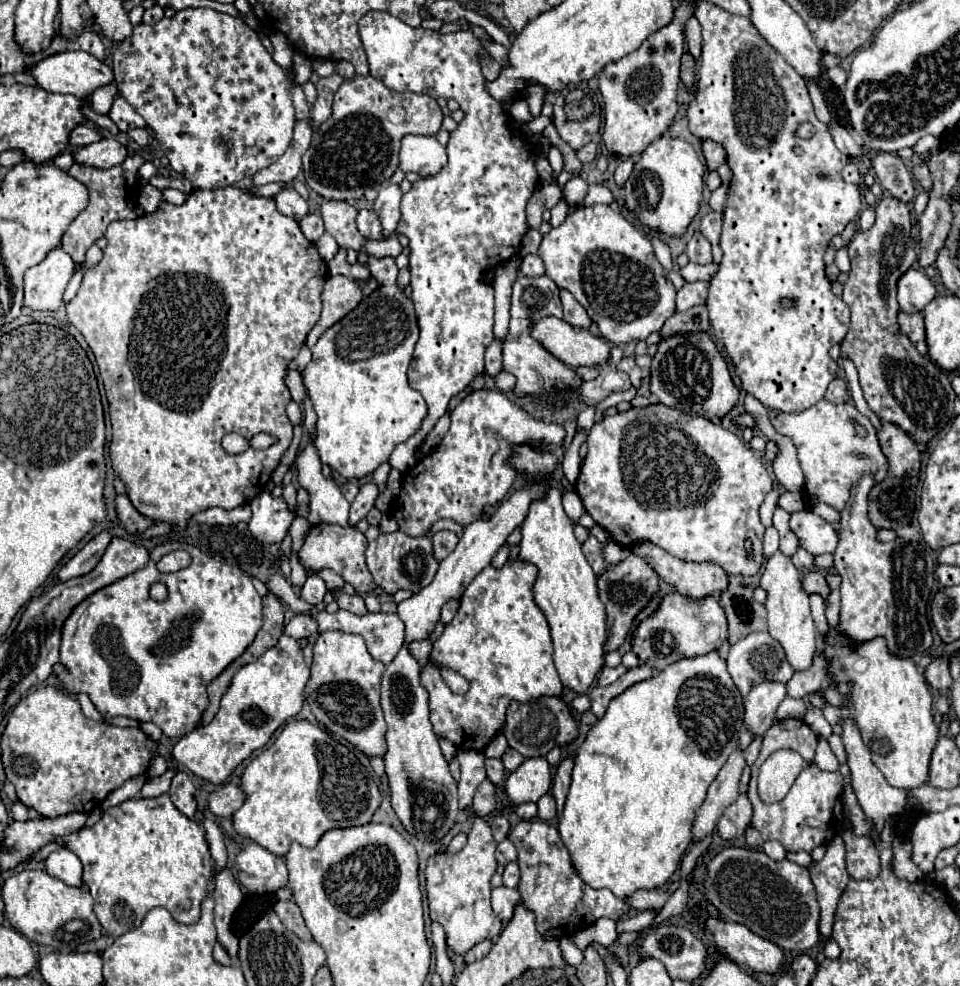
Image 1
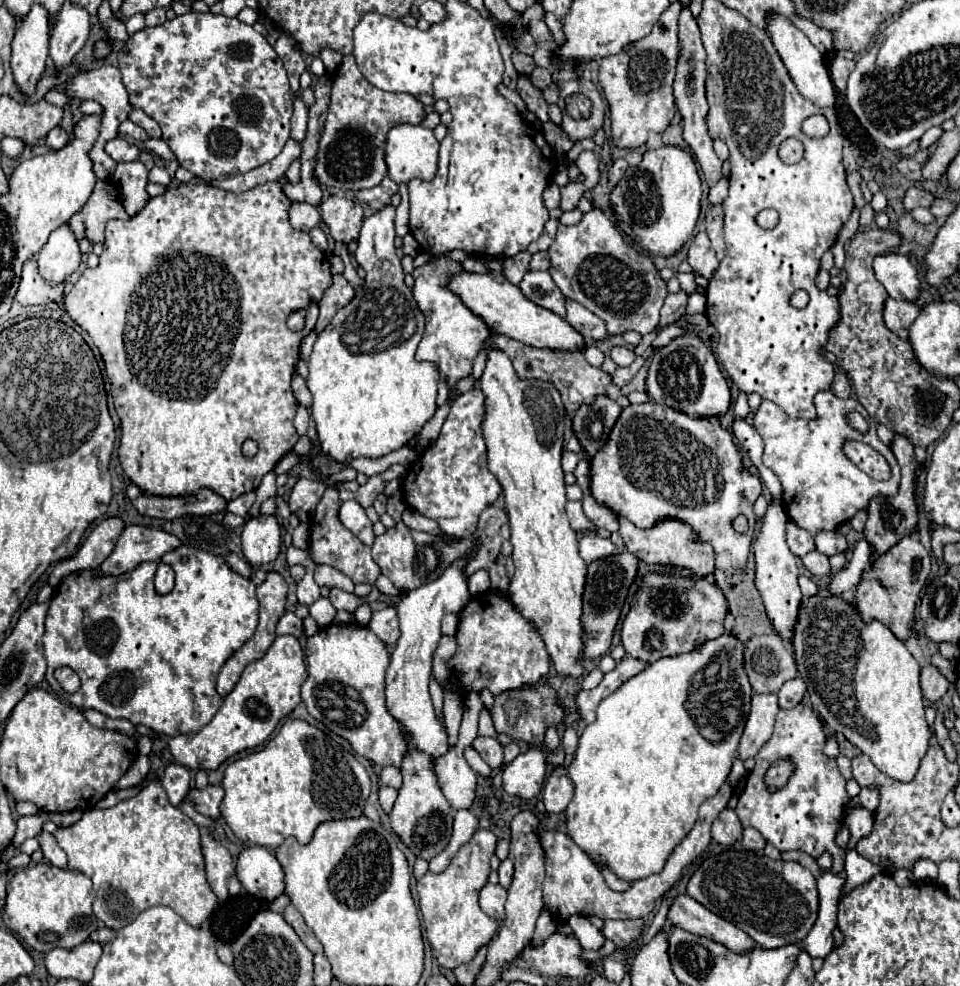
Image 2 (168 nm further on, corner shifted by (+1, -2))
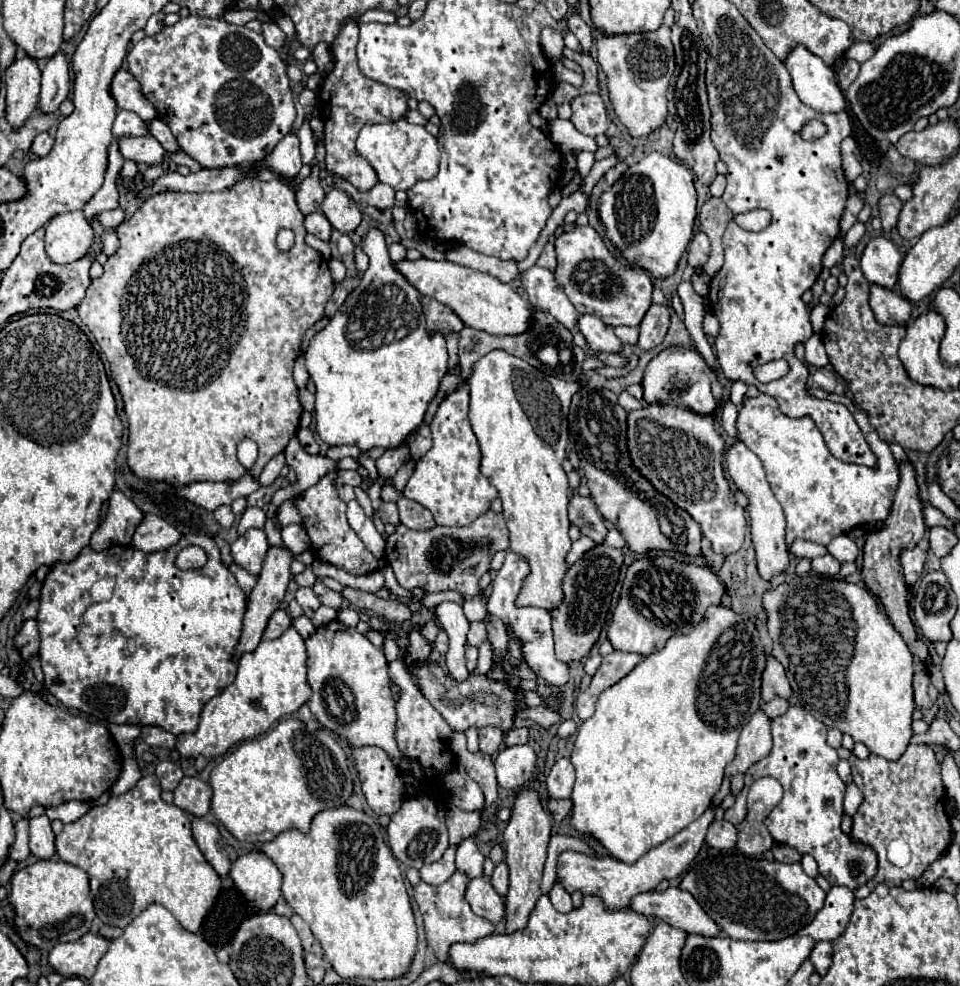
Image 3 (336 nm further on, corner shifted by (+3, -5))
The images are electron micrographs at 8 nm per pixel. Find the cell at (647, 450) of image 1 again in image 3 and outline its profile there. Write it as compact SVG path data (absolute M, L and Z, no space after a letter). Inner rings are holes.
M647 405L637 411L629 411L627 415L627 449L633 467L667 499L671 499L677 507L685 509L699 525L703 535L711 541L715 553L733 555L741 549L745 539L745 509L737 505L735 495L723 475L725 461L725 441L715 429L715 419L711 415L697 415L689 409L679 409L671 405Z

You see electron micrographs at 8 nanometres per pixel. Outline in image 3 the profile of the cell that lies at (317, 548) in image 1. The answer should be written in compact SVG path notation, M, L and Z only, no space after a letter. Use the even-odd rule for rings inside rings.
M335 473L325 475L317 485L309 487L307 491L301 493L301 497L295 499L295 505L299 509L299 513L303 515L303 525L309 533L311 539L311 549L315 553L317 559L331 563L339 569L345 569L351 575L367 575L371 571L379 569L379 559L375 559L365 545L361 543L361 539L353 533L353 529L347 523L345 517L345 503L339 499L337 495L337 487L333 485Z

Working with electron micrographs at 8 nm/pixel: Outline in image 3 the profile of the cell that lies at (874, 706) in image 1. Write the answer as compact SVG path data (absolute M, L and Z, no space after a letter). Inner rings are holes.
M809 573L767 591L763 607L767 609L773 657L785 667L801 705L827 727L849 733L855 741L863 743L871 755L897 761L913 737L913 655L903 637L893 629L885 611L877 607L875 597L855 583Z

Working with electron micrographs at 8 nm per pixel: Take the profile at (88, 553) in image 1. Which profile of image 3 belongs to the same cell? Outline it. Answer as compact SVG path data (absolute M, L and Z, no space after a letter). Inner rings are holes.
M115 491L109 499L105 521L91 535L91 549L105 551L111 545L129 545L135 527L143 519L143 513L121 491Z

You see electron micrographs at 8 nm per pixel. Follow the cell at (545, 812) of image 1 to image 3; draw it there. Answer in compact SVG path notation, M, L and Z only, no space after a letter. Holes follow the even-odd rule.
M567 757L559 759L551 767L545 783L547 783L547 793L551 799L569 799L573 791L573 783L575 783L575 769L571 761Z

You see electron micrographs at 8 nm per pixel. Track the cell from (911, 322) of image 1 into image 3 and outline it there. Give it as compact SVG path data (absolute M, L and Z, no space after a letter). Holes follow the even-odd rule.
M871 285L871 309L883 325L905 327L911 317L911 303L897 295L897 291L885 289L881 285Z

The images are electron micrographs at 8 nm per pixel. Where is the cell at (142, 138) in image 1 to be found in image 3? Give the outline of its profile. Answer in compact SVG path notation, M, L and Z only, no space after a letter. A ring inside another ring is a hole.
M119 111L117 117L115 117L115 123L113 123L113 135L119 139L119 137L141 137L141 135L147 135L147 127L145 127L145 121L141 121L135 113L129 113L129 111Z

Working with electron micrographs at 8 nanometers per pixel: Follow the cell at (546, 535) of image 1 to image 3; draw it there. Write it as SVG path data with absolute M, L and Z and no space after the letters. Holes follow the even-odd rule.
M489 351L485 357L481 357L477 361L477 365L473 367L473 375L469 377L469 391L471 391L471 403L469 403L469 419L471 419L471 425L473 425L473 431L477 435L477 441L479 441L479 447L481 447L481 473L489 479L489 483L499 491L499 499L503 501L503 517L505 517L505 523L507 523L507 529L509 529L509 549L513 553L517 553L519 557L523 557L527 563L529 563L529 575L525 577L523 581L523 587L521 587L521 593L517 595L517 607L541 607L549 613L553 613L565 599L565 593L563 593L563 579L565 579L565 573L569 569L565 557L567 553L571 551L571 539L569 539L569 517L567 517L567 505L569 505L569 485L567 485L567 475L563 471L563 461L567 457L565 453L565 447L567 447L567 413L569 413L569 403L571 403L571 397L577 393L579 385L577 383L569 383L569 381L561 381L553 375L547 375L539 369L535 369L533 365L525 363L523 359L517 359L505 351Z

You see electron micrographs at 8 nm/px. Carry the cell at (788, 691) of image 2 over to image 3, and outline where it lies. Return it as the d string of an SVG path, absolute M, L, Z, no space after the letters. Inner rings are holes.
M777 697L777 699L769 701L769 703L765 703L765 705L763 705L763 709L765 709L765 713L773 719L773 717L779 717L779 715L787 713L787 709L789 709L789 701L787 701L787 699Z

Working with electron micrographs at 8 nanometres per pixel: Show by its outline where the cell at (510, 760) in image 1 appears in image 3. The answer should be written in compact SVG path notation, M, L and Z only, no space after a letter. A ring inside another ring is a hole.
M517 727L511 729L505 737L505 745L507 747L515 747L515 745L525 745L527 743L527 729L525 727Z

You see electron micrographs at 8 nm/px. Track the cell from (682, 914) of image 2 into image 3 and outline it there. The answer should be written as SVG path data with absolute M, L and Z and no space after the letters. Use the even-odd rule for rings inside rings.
M669 887L663 893L639 893L631 901L631 909L647 917L655 915L685 933L703 937L717 937L721 933L721 927L701 909L693 895L679 887Z

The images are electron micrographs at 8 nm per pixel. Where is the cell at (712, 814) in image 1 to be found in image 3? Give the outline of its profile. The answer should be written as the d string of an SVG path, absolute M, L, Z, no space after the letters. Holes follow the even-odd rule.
M711 805L697 821L693 821L687 829L679 831L675 837L665 841L663 845L651 849L647 855L643 855L637 863L627 865L623 861L617 861L613 857L589 857L577 851L563 851L557 859L557 881L563 885L563 889L573 895L575 891L581 891L583 895L595 895L605 903L605 911L629 911L629 903L639 893L653 891L659 881L663 879L675 879L681 873L687 871L691 861L697 857L703 839L707 835L709 823L715 819L715 807Z

